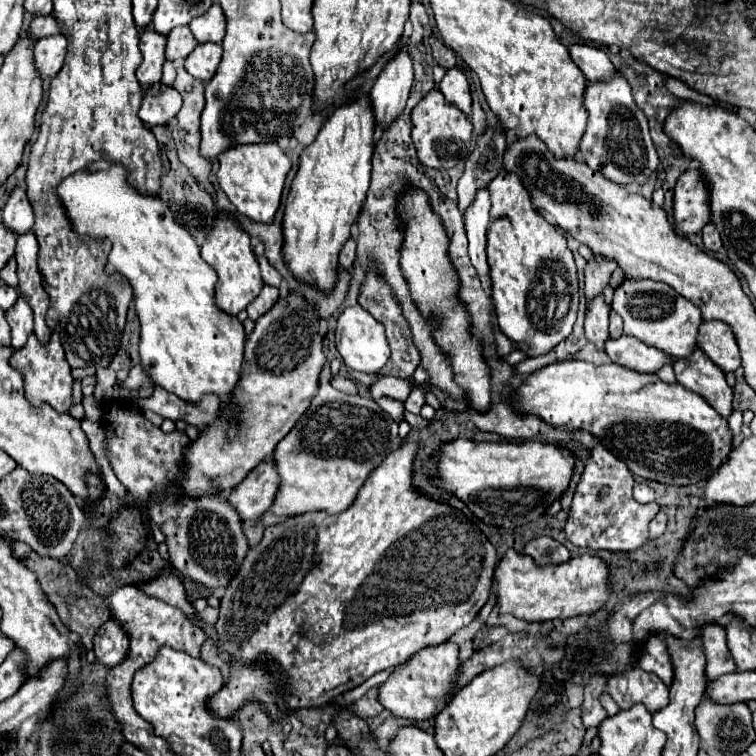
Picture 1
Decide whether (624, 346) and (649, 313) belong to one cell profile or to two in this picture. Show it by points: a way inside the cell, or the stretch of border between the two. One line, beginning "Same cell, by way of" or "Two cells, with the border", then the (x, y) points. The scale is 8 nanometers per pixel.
Two cells, with the border (624, 334), (636, 337), (637, 339), (643, 341), (643, 343), (646, 343), (651, 347), (661, 349), (661, 351), (668, 353), (673, 358), (673, 360)

